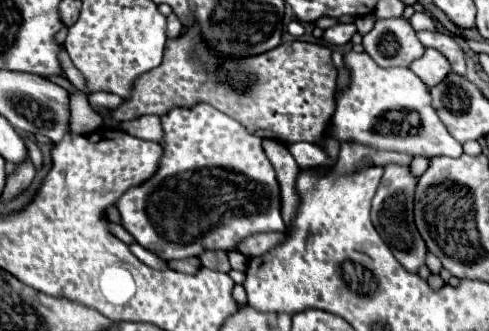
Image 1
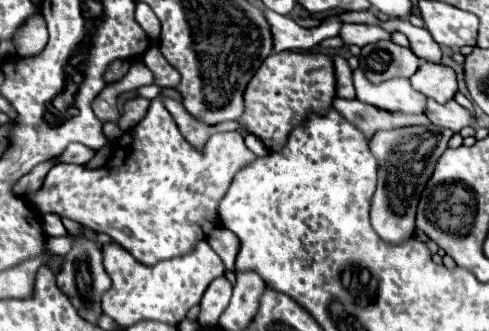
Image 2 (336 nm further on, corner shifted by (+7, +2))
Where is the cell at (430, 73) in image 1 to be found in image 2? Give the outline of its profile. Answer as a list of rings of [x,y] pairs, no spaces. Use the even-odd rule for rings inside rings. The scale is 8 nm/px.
[[[422,62],[410,82],[418,92],[428,98],[434,98],[436,102],[452,100],[458,90],[456,72],[450,66],[434,62]]]

